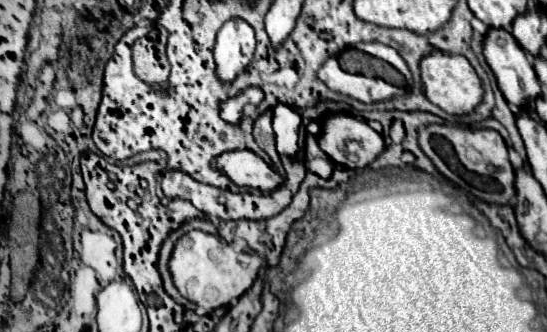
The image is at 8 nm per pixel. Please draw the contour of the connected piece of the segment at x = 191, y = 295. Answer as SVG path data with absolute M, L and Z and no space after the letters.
M191 230L177 240L169 258L169 272L175 288L183 298L205 310L215 310L219 306L233 304L245 290L249 290L257 278L261 264L263 258L257 254L237 252L229 242L221 240L215 234Z

